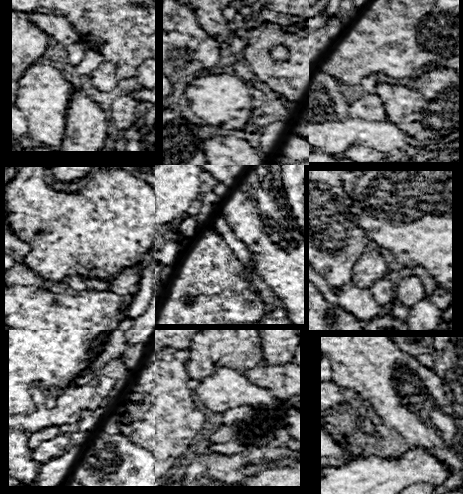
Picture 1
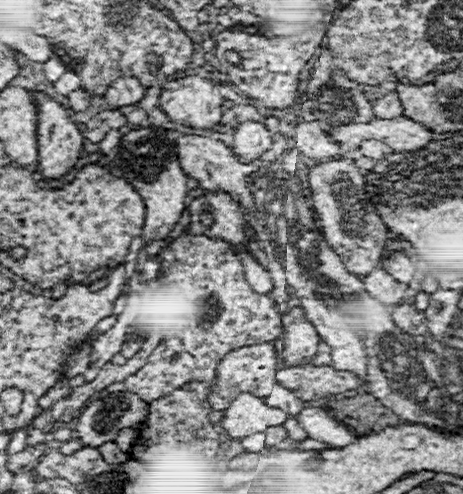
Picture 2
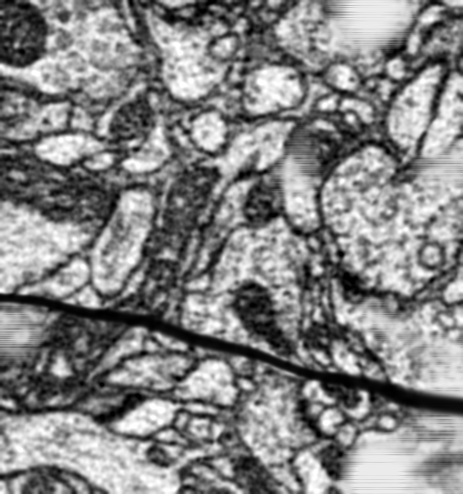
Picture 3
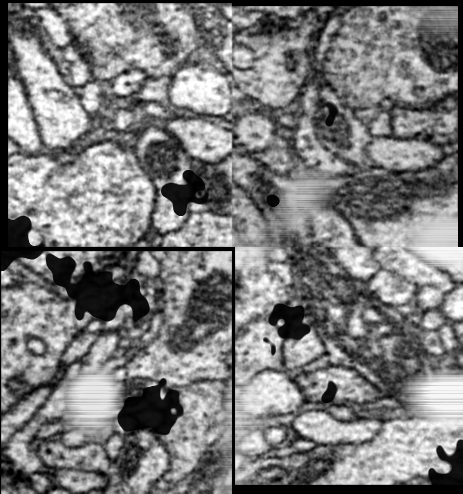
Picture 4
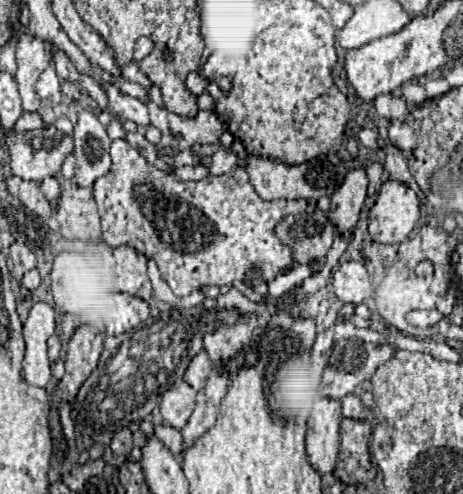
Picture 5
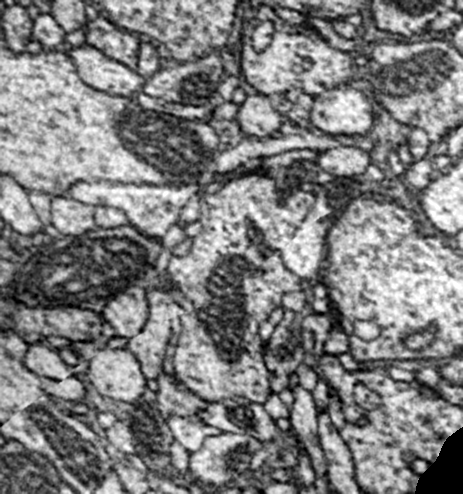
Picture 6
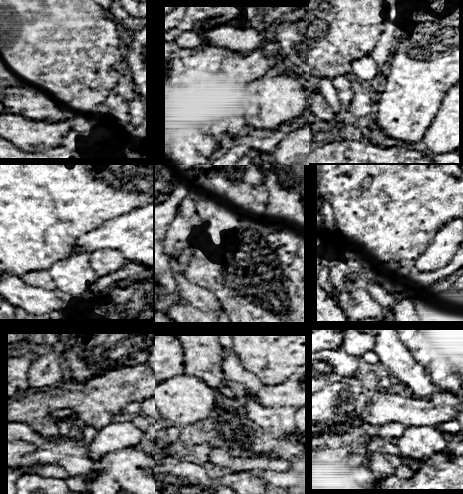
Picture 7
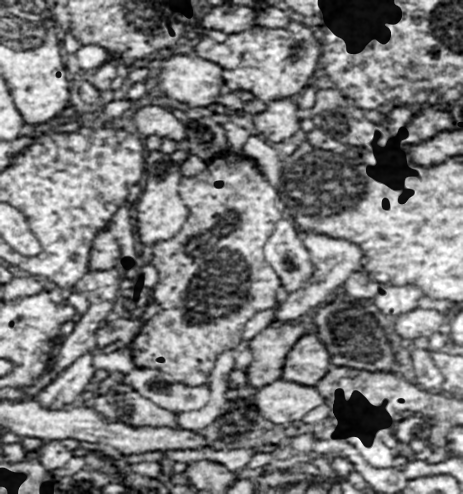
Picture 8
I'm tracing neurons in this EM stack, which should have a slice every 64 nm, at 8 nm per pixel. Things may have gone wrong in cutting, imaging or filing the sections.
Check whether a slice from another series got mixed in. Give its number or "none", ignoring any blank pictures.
none

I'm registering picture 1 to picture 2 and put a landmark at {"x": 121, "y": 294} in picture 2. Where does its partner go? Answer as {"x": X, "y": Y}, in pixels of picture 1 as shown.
{"x": 144, "y": 294}

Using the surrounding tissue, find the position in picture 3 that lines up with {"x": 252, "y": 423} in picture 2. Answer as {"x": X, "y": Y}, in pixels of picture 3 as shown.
{"x": 215, "y": 391}

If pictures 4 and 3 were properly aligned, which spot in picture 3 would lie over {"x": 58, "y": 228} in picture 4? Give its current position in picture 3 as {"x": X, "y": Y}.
{"x": 405, "y": 240}

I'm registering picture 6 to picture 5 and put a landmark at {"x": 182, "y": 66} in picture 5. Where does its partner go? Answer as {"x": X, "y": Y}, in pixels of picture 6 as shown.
{"x": 362, "y": 379}

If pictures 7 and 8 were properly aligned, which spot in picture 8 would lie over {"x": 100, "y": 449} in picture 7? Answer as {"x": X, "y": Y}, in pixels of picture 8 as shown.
{"x": 374, "y": 452}

